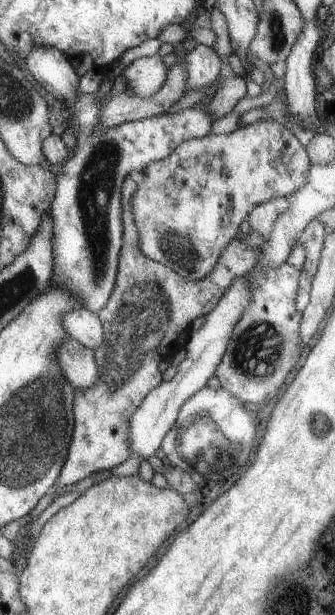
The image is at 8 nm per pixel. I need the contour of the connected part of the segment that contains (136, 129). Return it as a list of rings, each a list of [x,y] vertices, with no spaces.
[[[35,46],[25,58],[27,68],[43,89],[55,96],[69,112],[68,124],[76,136],[70,156],[57,167],[56,192],[51,204],[53,218],[52,282],[75,296],[85,309],[98,314],[107,304],[118,278],[119,252],[123,246],[123,200],[121,186],[132,171],[143,171],[152,161],[170,156],[185,140],[204,137],[216,117],[210,111],[191,108],[177,114],[164,113],[110,130],[97,132],[97,116],[109,102],[94,94],[81,94],[81,78],[71,60],[55,46]]]

